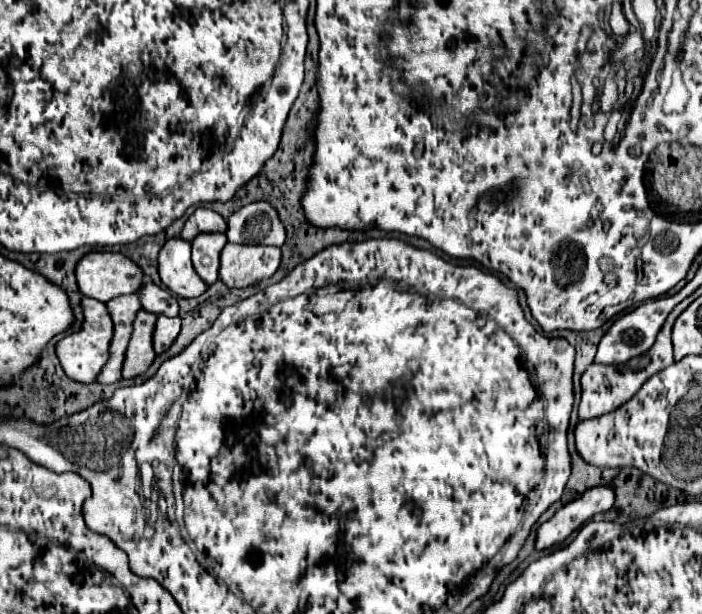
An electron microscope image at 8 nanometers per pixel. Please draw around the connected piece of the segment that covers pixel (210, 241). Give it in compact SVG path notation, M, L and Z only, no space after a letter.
M198 234L192 240L192 262L206 284L214 284L218 280L220 252L226 242L226 234Z

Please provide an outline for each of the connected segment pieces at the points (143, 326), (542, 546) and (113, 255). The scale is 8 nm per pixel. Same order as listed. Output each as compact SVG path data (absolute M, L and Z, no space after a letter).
M140 310L134 322L132 340L126 350L126 360L124 360L124 370L122 370L124 378L136 378L144 374L154 362L156 358L156 352L152 346L154 326L156 326L156 316L146 310Z
M610 484L588 488L582 496L562 506L548 522L538 528L536 550L546 550L558 542L564 542L574 530L588 522L594 514L608 512L614 506L616 494Z
M90 252L90 254L86 254L78 262L76 278L78 278L78 286L84 296L90 296L90 298L96 298L102 302L108 302L108 300L124 296L124 294L134 294L144 284L144 274L138 268L138 264L134 264L128 256L124 256L120 252Z

